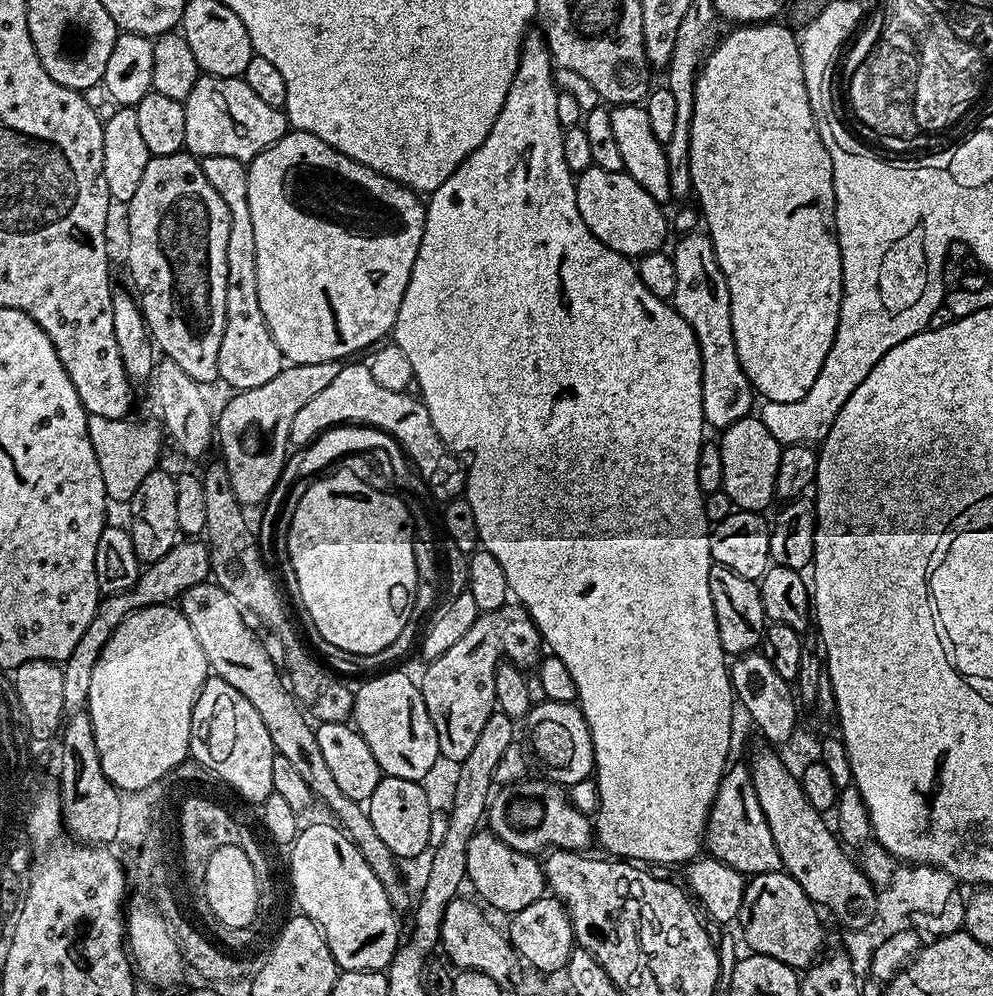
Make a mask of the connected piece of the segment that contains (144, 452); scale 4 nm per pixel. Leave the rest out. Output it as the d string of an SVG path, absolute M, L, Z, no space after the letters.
M101 416L88 417L90 446L94 446L94 458L98 458L98 470L102 470L104 493L109 501L131 501L146 474L157 471L160 460L160 432L152 424L135 424L132 418L107 420Z

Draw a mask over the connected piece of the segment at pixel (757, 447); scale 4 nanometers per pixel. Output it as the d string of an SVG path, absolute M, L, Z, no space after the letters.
M747 414L732 425L723 429L719 437L720 453L722 454L722 491L730 497L733 505L742 512L765 511L771 500L776 496L776 474L780 461L781 445L766 430L766 426L755 415Z

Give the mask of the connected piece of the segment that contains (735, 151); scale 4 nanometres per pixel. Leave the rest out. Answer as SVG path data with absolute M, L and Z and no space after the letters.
M781 22L746 24L733 27L724 37L715 41L714 47L703 58L702 67L696 73L696 93L693 98L693 118L689 124L689 168L692 192L702 217L706 235L712 239L718 266L726 278L730 290L730 318L733 320L734 346L738 362L751 387L765 396L773 405L798 402L814 386L814 378L826 362L826 354L834 342L834 334L840 317L840 303L844 293L842 282L842 258L834 235L836 227L836 195L830 154L826 154L821 125L816 125L817 113L811 112L810 98L802 76L802 58L797 33L792 33Z

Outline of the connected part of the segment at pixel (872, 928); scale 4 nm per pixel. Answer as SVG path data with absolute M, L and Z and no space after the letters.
M932 865L900 866L893 872L890 883L886 884L877 893L875 916L872 923L865 928L847 929L844 935L843 951L850 958L851 970L858 980L866 978L870 974L870 964L876 948L884 939L898 934L905 929L906 919L909 916L906 902L922 900L918 896L938 896L938 910L942 908L946 894L950 890L950 883L955 881L952 876L946 874L940 868Z

